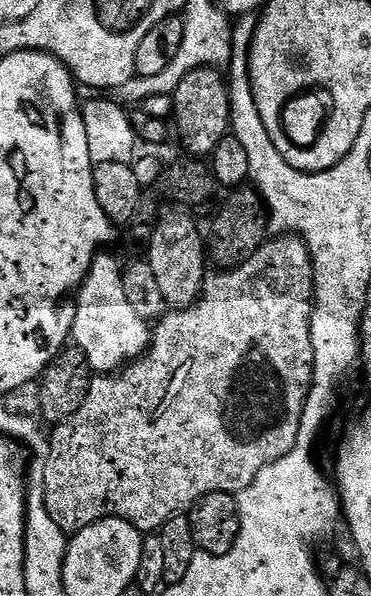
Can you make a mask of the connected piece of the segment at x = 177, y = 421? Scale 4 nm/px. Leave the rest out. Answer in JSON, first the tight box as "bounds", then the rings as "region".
{"bounds":[41,234,314,536],"region":[[[283,234],[281,236],[271,237],[259,250],[256,256],[252,256],[235,270],[224,270],[214,272],[206,279],[206,283],[202,286],[202,296],[194,305],[187,310],[171,309],[157,323],[156,329],[153,331],[150,340],[150,349],[142,355],[137,362],[131,362],[125,368],[109,375],[94,376],[90,379],[90,387],[88,388],[88,396],[84,396],[84,404],[80,404],[78,411],[72,415],[66,422],[57,423],[53,427],[54,435],[50,438],[50,455],[46,458],[46,466],[41,467],[42,480],[41,485],[44,488],[44,496],[46,497],[46,507],[48,508],[48,516],[52,516],[52,520],[56,520],[59,526],[67,536],[79,534],[84,528],[88,528],[92,524],[96,524],[105,518],[116,517],[124,520],[128,524],[132,524],[138,530],[143,532],[158,532],[162,526],[174,515],[181,515],[183,512],[189,511],[190,507],[198,502],[204,496],[208,496],[212,492],[224,492],[225,494],[233,494],[235,496],[241,494],[244,488],[248,488],[252,484],[252,480],[256,480],[256,476],[260,476],[260,472],[268,464],[276,464],[276,460],[280,460],[284,456],[288,456],[288,452],[292,452],[292,448],[298,439],[300,432],[300,424],[302,423],[302,413],[304,412],[304,404],[306,397],[310,395],[310,387],[314,385],[314,353],[312,352],[312,332],[310,331],[310,321],[312,320],[312,312],[314,311],[314,261],[310,255],[310,249],[306,246],[306,241],[301,236],[292,234]]]}

